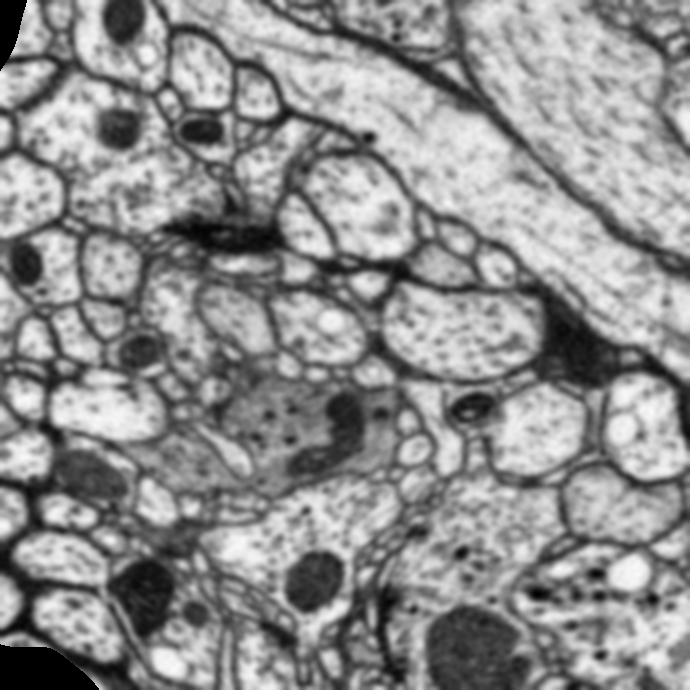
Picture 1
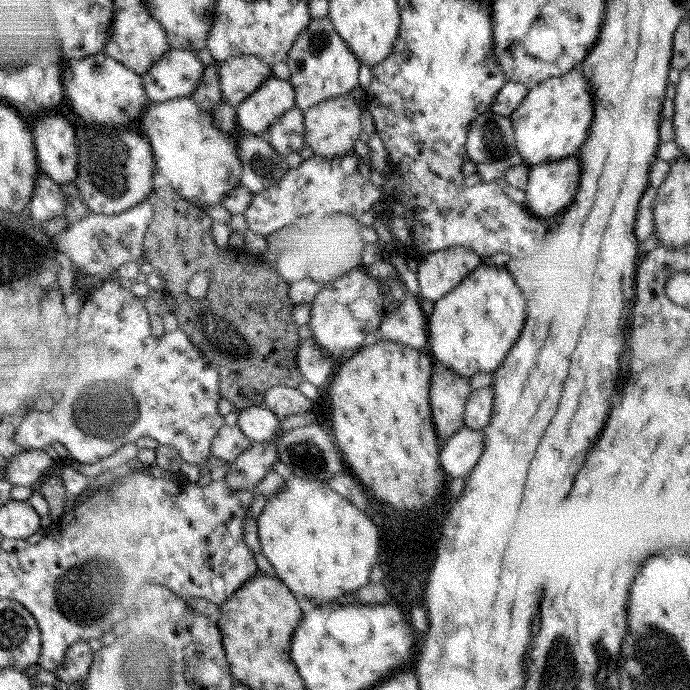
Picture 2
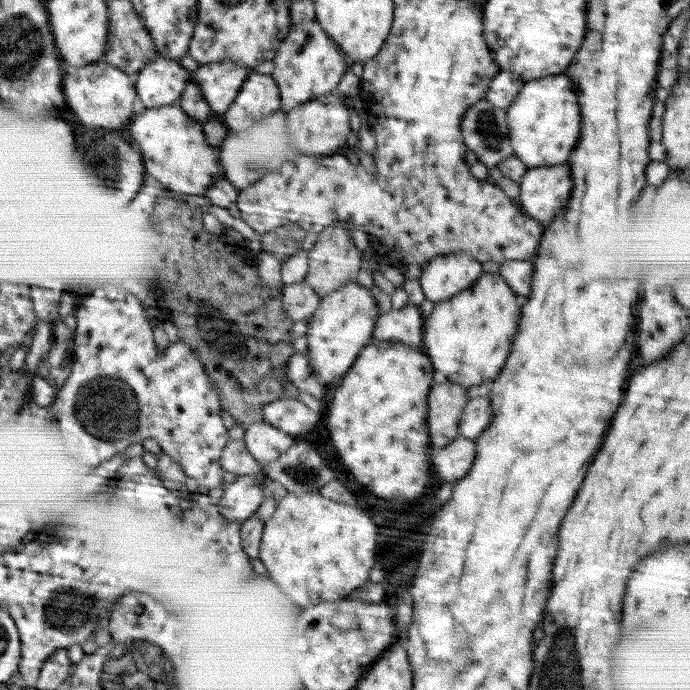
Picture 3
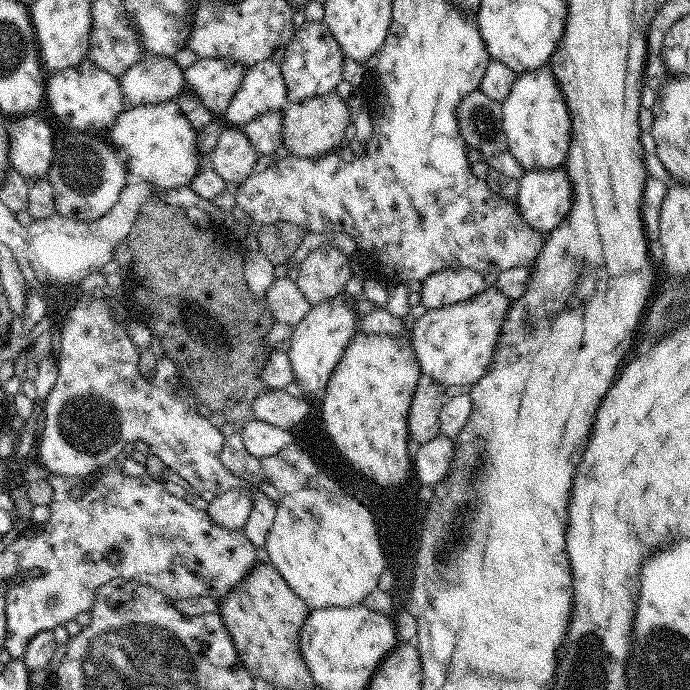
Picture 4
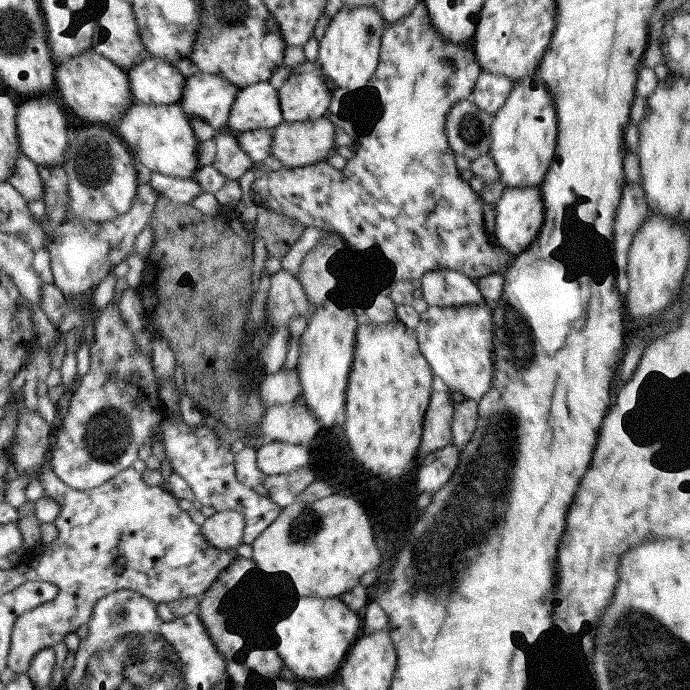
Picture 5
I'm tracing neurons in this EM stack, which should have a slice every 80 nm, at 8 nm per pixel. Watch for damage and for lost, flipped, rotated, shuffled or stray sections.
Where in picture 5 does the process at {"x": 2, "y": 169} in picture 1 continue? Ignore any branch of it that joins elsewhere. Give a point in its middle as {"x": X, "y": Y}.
{"x": 350, "y": 52}

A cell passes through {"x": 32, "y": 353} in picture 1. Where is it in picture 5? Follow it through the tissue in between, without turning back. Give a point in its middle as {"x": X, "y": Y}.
{"x": 208, "y": 97}

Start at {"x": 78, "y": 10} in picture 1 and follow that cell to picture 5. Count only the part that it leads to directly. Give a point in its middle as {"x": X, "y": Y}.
{"x": 515, "y": 29}

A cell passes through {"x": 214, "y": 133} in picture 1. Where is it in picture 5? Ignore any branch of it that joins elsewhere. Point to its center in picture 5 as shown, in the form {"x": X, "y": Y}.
{"x": 469, "y": 132}

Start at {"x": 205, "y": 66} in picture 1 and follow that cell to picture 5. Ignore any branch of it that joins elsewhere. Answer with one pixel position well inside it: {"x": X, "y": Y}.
{"x": 524, "y": 131}

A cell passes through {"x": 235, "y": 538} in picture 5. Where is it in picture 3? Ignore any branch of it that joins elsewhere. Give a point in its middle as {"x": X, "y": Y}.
{"x": 242, "y": 499}

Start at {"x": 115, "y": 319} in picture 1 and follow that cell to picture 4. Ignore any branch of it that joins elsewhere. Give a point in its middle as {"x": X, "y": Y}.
{"x": 265, "y": 132}

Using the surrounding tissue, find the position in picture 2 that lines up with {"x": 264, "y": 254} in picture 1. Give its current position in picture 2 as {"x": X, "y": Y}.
{"x": 406, "y": 241}

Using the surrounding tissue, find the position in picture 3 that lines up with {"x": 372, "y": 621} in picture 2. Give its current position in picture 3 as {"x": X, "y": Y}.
{"x": 369, "y": 613}

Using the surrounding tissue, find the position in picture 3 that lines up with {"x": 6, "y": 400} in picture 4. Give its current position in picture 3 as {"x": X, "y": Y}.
{"x": 20, "y": 384}

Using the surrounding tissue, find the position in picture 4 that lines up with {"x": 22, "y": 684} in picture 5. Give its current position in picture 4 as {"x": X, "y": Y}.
{"x": 12, "y": 661}

